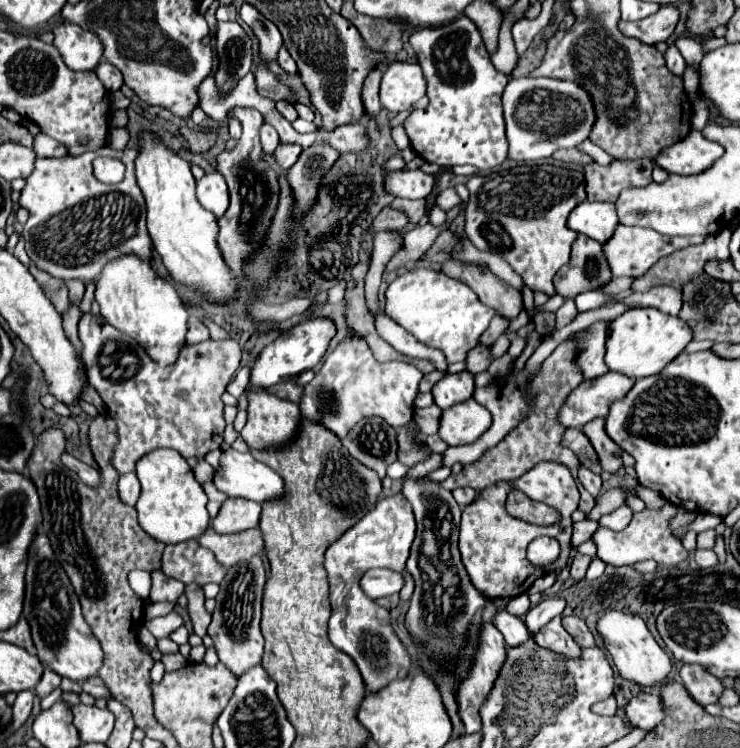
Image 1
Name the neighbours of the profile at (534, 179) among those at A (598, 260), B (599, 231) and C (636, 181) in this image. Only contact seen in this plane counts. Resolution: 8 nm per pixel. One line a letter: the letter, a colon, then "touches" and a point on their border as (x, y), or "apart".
A: touches (564, 265)
B: touches (570, 213)
C: touches (585, 182)

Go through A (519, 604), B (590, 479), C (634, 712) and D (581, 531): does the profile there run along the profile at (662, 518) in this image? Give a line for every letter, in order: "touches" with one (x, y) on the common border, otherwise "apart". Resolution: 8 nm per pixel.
A: apart
B: apart
C: apart
D: touches (594, 531)

